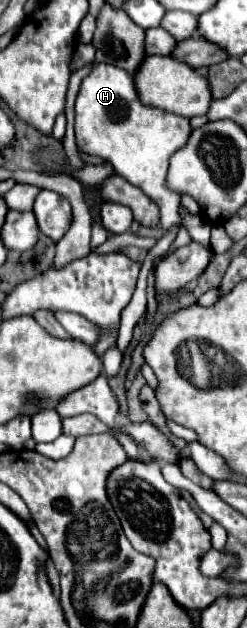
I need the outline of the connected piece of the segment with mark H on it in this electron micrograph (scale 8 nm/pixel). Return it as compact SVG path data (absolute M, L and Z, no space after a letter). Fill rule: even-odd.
M97 64L83 80L75 100L75 136L79 152L107 160L119 176L139 186L159 204L159 226L163 232L181 222L177 212L181 194L167 186L167 168L169 158L181 150L191 136L189 118L143 104L135 88L135 78L127 70L113 64Z

